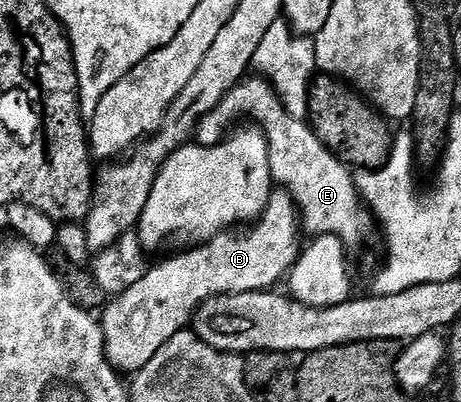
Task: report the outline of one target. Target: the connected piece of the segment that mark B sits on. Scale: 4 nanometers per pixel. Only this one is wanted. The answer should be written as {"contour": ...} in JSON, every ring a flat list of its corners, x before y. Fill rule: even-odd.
{"contour":[[289,192,271,193,268,204,266,205,266,211,263,212,247,230,250,230,247,234,238,234,242,232,218,234,212,240,203,242,201,246,183,249,181,252,178,252,182,254,176,255,175,258,168,259,167,262,160,263,159,266,151,265,149,269,147,269,146,275,142,280,139,280,136,284,132,284,131,287,128,287,127,290,123,291,122,294,118,295,118,297,115,297,113,301,110,302,110,307,107,305,105,309,101,311,100,321,102,324,104,344,106,345,106,358,115,370,121,372,123,375,127,374,126,376,137,374,140,368,144,368,144,364,148,364,148,360,152,360,152,356,156,356,156,352,160,352,160,348,164,348,164,344,168,344,168,340,172,340,172,336,176,336,179,330,185,330,191,325,194,314,197,312,198,305,201,304,201,302,206,302,209,298,215,298,221,294,243,294,244,292,252,292,253,290,266,292,271,288,277,287,274,285,276,285,278,281,281,283,283,279,289,275,300,255,300,244,298,246,298,234,300,235,300,215,297,206,294,204,294,197,291,196]]}

